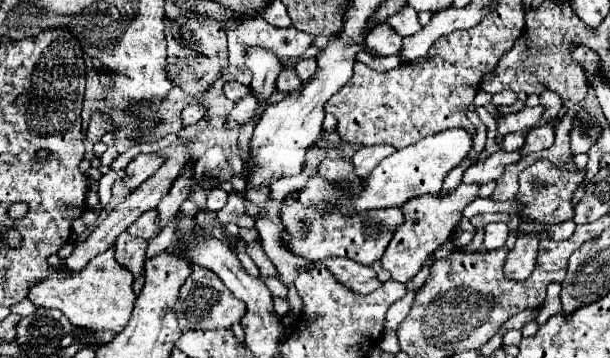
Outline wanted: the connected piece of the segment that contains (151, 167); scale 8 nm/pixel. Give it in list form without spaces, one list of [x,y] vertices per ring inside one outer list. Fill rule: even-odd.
[[[139,154],[125,168],[125,178],[123,178],[125,188],[133,192],[137,186],[141,186],[141,182],[151,178],[161,164],[163,164],[163,156],[159,154]]]

